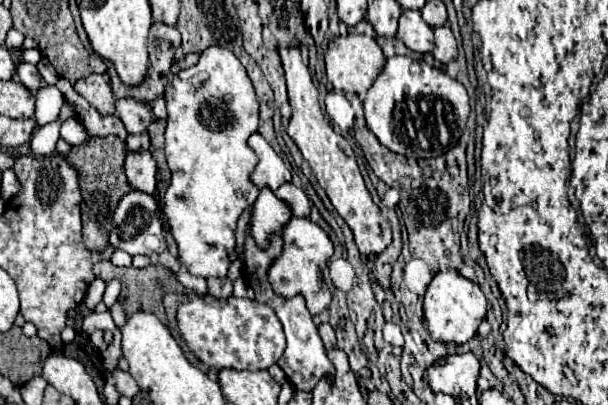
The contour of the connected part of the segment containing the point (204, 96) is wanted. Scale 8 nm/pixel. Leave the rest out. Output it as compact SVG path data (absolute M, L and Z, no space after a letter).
M210 46L206 48L202 54L200 54L200 60L198 64L186 68L186 70L178 70L172 78L172 82L168 82L166 86L166 92L164 92L164 100L166 100L166 110L168 110L168 118L166 118L166 160L168 160L168 166L170 166L170 172L172 172L172 180L170 180L170 186L164 194L164 216L168 218L170 222L170 232L178 244L178 252L180 252L180 262L188 266L190 274L194 276L202 276L202 278L210 278L210 276L226 276L228 272L228 266L230 266L230 252L236 248L236 222L240 218L240 214L254 204L254 200L258 198L258 192L260 188L250 180L250 172L254 170L254 166L258 164L258 156L256 152L248 146L248 136L254 134L258 130L258 100L256 100L256 94L254 94L254 88L252 88L252 82L244 70L244 66L240 64L240 60L226 48L220 48L220 46Z

